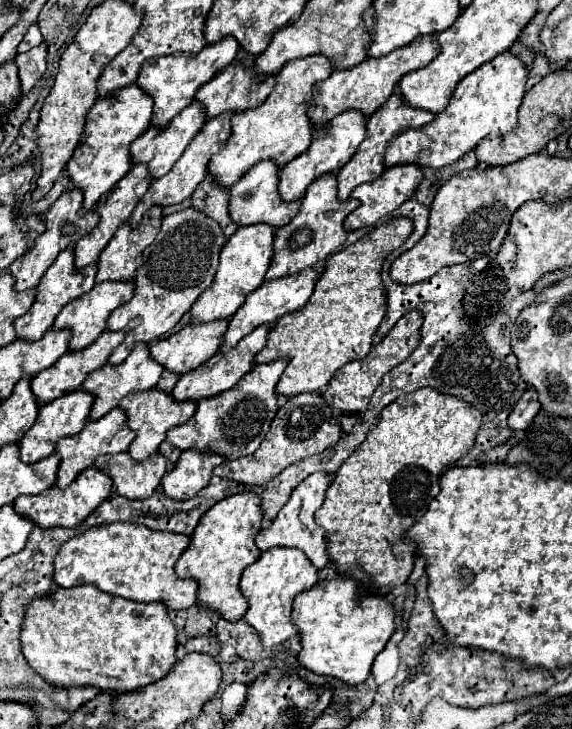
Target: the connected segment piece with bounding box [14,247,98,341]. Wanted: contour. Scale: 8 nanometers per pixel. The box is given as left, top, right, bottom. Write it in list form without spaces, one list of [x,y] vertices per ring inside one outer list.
[[[68,247],[66,251],[62,251],[62,255],[58,255],[58,259],[54,261],[54,267],[50,267],[50,271],[46,271],[46,275],[40,279],[40,285],[38,285],[38,295],[36,295],[36,301],[34,305],[28,309],[28,313],[24,313],[22,317],[18,317],[14,321],[14,329],[16,329],[16,335],[20,339],[28,339],[28,341],[36,341],[36,339],[42,339],[42,335],[48,331],[48,327],[52,327],[56,315],[60,313],[60,309],[70,303],[72,299],[78,299],[80,295],[88,293],[92,287],[94,287],[94,277],[96,277],[96,271],[98,271],[98,265],[88,265],[88,267],[82,267],[82,271],[78,271],[74,267],[74,251]]]

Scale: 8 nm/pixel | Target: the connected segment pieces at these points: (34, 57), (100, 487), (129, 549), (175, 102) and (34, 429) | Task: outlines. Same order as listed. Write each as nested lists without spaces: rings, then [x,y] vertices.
[[[38,45],[34,47],[32,51],[26,51],[26,53],[20,53],[16,57],[16,63],[18,63],[18,77],[22,81],[22,93],[28,93],[36,83],[38,79],[44,75],[46,71],[46,45]]]
[[[90,467],[90,469],[82,471],[78,475],[78,479],[74,479],[66,489],[60,489],[54,485],[54,487],[46,489],[44,493],[38,493],[38,495],[20,495],[14,501],[14,509],[16,509],[16,513],[32,519],[42,529],[78,527],[102,501],[108,499],[110,493],[112,493],[112,479],[104,471]]]
[[[110,523],[90,527],[60,547],[60,553],[54,559],[54,581],[60,587],[78,587],[92,583],[104,593],[130,601],[160,601],[174,611],[188,609],[196,603],[198,581],[180,579],[174,573],[174,563],[188,545],[188,535],[154,531],[144,525]]]
[[[234,37],[222,39],[214,45],[206,45],[200,53],[174,53],[158,59],[148,59],[138,75],[136,85],[154,99],[154,119],[156,127],[166,127],[174,115],[178,115],[186,105],[194,101],[198,87],[208,83],[220,69],[230,65],[236,59],[238,41]]]
[[[76,389],[72,393],[66,393],[46,405],[40,407],[38,411],[38,417],[36,417],[36,423],[26,431],[26,435],[22,437],[22,441],[18,443],[20,445],[20,457],[24,463],[38,463],[40,459],[48,457],[54,447],[56,447],[56,441],[60,437],[66,437],[66,435],[74,435],[78,431],[82,431],[82,427],[86,425],[88,421],[88,415],[90,415],[90,409],[92,409],[92,403],[94,403],[94,395],[84,391],[84,389]]]

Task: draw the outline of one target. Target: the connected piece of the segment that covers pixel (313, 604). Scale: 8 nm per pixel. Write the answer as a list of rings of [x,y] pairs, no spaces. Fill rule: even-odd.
[[[334,575],[330,581],[322,581],[298,593],[294,599],[292,623],[298,627],[302,639],[298,661],[318,675],[332,675],[348,685],[358,685],[366,681],[374,657],[392,637],[394,617],[396,609],[384,595],[368,589],[358,591],[358,581]]]

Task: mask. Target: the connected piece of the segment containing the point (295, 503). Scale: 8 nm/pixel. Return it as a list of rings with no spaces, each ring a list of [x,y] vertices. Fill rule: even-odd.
[[[312,473],[308,475],[290,495],[288,503],[282,507],[278,517],[270,523],[264,525],[264,529],[256,537],[256,545],[260,551],[266,551],[270,547],[296,547],[306,553],[306,557],[312,561],[316,569],[324,569],[326,563],[330,561],[328,551],[326,551],[326,531],[314,523],[314,511],[324,503],[324,493],[330,487],[330,475],[328,473]]]

